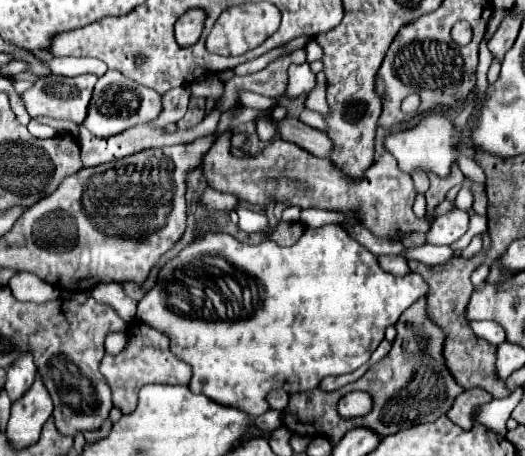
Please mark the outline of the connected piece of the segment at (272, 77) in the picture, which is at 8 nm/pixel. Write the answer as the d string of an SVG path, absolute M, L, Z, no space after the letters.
M296 49L292 55L284 55L278 57L276 61L272 61L266 69L246 75L246 77L232 77L226 81L226 91L222 95L222 99L216 103L216 107L220 111L224 111L224 107L230 107L232 103L238 103L238 91L240 89L248 89L254 93L260 93L264 97L272 97L278 99L284 89L286 89L286 81L288 81L288 65L290 63L304 63L306 61L306 51L304 49Z

